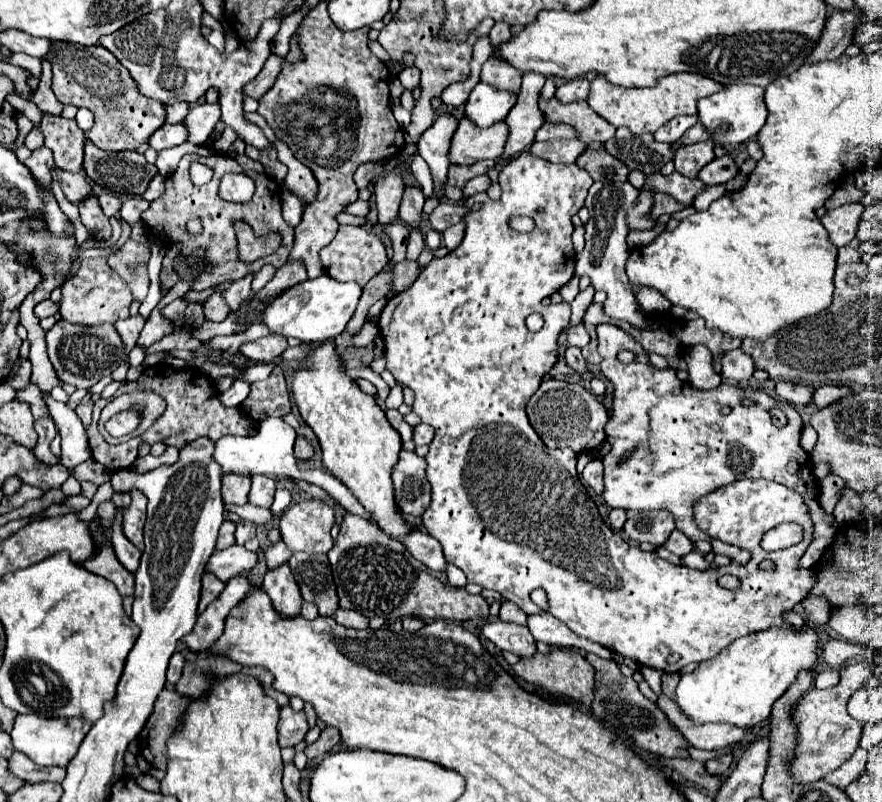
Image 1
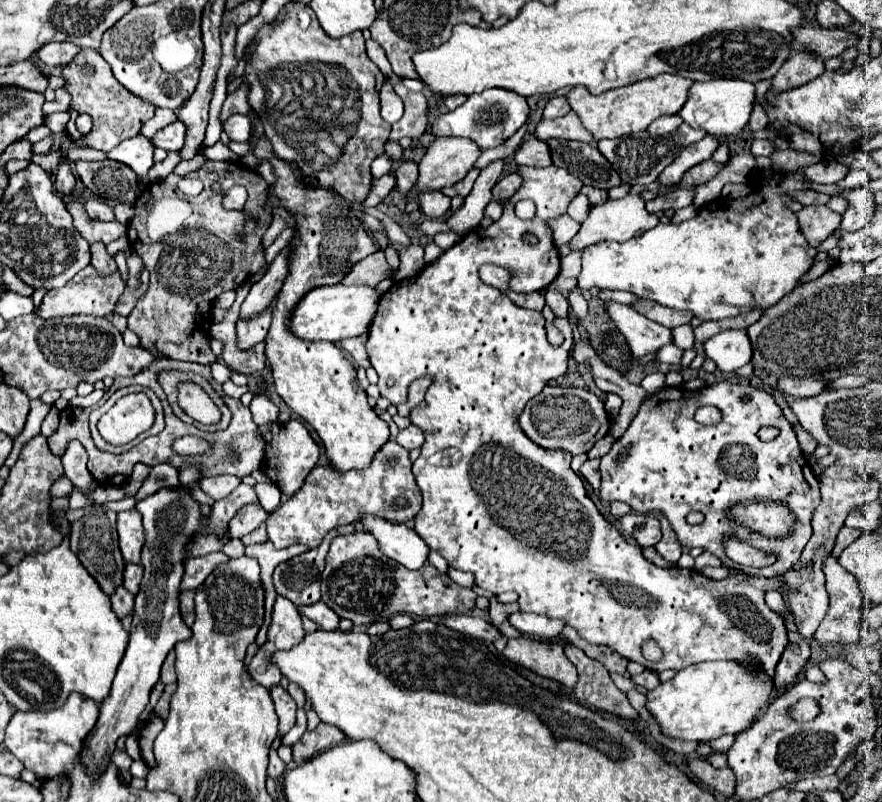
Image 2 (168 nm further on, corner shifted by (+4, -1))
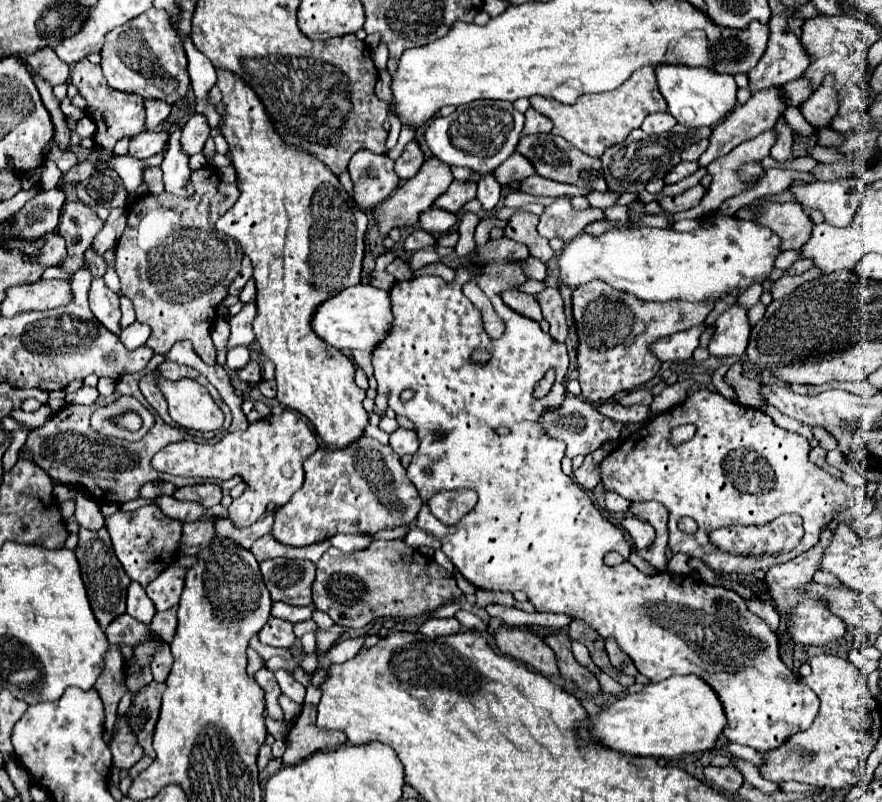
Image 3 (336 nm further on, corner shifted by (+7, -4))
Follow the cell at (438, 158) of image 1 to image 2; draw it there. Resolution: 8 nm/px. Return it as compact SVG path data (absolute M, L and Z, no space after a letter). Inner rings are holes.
M442 192L434 194L422 194L420 196L420 210L426 218L446 218L450 212L450 198Z

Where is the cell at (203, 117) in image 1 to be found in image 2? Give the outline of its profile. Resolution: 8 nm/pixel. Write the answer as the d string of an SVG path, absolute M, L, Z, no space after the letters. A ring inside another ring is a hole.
M176 120L176 122L168 124L166 128L158 130L158 132L152 136L152 146L154 146L154 148L164 148L164 150L168 150L168 152L180 150L180 148L182 148L182 142L184 142L184 134L186 134L186 126Z

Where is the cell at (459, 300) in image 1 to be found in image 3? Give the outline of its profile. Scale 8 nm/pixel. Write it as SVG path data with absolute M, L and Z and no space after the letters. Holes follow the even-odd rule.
M503 259L487 265L471 263L471 269L459 267L451 285L441 277L417 277L391 287L393 325L373 349L373 369L377 393L383 395L389 391L389 407L397 415L405 415L415 423L421 445L407 467L407 477L425 501L439 491L463 487L475 489L479 495L477 505L455 525L445 525L435 519L425 503L417 515L417 527L441 541L441 551L475 587L485 591L519 589L541 613L563 613L571 619L585 621L601 637L613 637L617 645L635 661L639 673L649 679L653 677L653 683L673 675L699 675L717 691L721 703L725 705L727 739L753 749L775 749L781 741L785 741L785 737L813 725L819 701L807 685L797 683L797 675L793 675L779 659L777 635L761 617L749 611L747 601L733 589L707 585L693 575L679 575L671 571L643 575L627 559L615 567L603 563L603 557L609 551L629 557L631 547L621 529L609 523L597 511L587 493L561 471L565 443L549 439L537 425L539 415L547 407L557 407L565 399L563 377L569 367L569 355L565 343L559 343L549 333L543 333L537 321L509 309L509 305L505 305L499 297L501 291L517 289L525 281L529 281L529 277L523 273L519 263L515 259ZM471 279L477 281L493 303L495 313L505 323L505 331L499 339L491 339L487 335L481 311L461 293L461 287ZM477 349L491 353L491 359L487 363L473 363L471 355ZM551 367L557 369L557 379L551 391L545 397L535 399L535 385ZM405 389L411 389L415 395L411 401L403 403L399 395ZM501 427L511 429L509 435L501 435L497 431ZM437 433L441 433L441 439L435 437Z

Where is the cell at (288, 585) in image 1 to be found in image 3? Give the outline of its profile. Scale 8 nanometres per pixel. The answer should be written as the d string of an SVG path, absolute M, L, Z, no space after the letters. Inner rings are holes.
M269 617L265 627L259 631L259 641L273 647L293 647L297 637L293 635L293 623Z

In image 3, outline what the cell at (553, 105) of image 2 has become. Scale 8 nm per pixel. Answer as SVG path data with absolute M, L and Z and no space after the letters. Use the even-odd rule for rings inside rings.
M529 109L525 113L527 121L525 121L525 129L523 133L531 135L531 133L549 133L553 129L553 121L549 117L545 117L543 113L535 111L535 109Z

